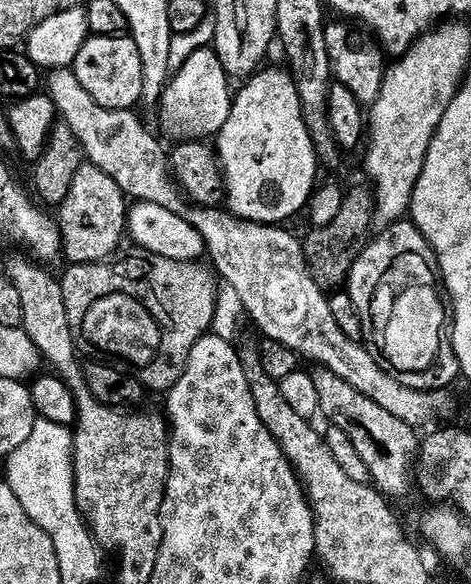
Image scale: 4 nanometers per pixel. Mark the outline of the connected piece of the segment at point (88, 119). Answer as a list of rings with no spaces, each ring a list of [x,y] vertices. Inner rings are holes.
[[[69,69],[52,72],[47,87],[48,83],[47,94],[57,108],[58,116],[80,143],[84,158],[103,169],[130,200],[154,202],[171,213],[184,216],[202,235],[212,270],[220,278],[222,275],[224,282],[239,293],[245,315],[253,318],[265,339],[291,349],[302,360],[318,363],[318,368],[342,378],[392,416],[416,429],[452,409],[453,399],[448,390],[420,391],[401,385],[375,365],[375,357],[371,357],[364,345],[339,329],[339,321],[335,321],[335,313],[331,313],[329,295],[309,271],[300,238],[284,231],[284,226],[246,223],[213,205],[191,206],[171,174],[166,152],[161,152],[156,137],[141,124],[136,110],[108,111],[91,98]]]

